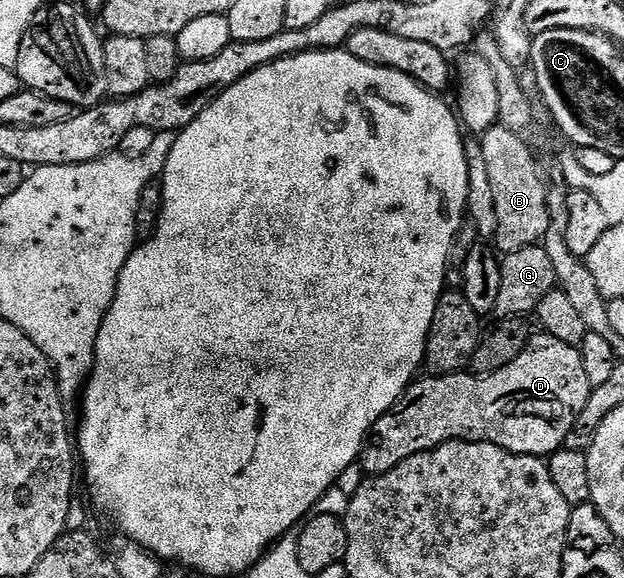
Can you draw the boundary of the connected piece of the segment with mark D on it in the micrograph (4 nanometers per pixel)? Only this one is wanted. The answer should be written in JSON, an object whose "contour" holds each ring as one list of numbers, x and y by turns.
{"contour":[[545,334,531,335,530,344,522,351,520,358,504,366,504,370,485,374,471,374,463,370,453,372,451,376,430,374,425,378,427,380,415,379,392,410,385,412,372,426,360,457,360,468,362,464,367,477,384,474,400,466,400,462,409,456,427,452,449,440,475,440,495,444,521,456,549,457,550,453,565,445,568,430,572,430,580,410,584,410,584,402,588,402,591,390,588,374,584,374,581,351,560,342,560,338]]}

